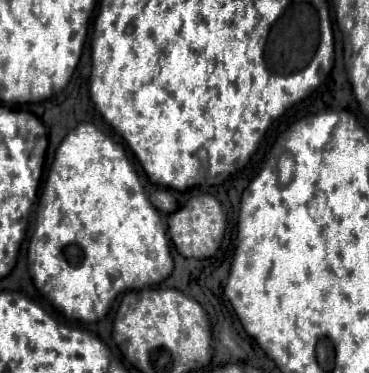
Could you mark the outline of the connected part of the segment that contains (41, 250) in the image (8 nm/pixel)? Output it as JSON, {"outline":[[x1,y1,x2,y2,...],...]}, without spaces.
{"outline":[[92,123,70,131,56,149,44,191,40,195,36,229,28,250,34,285,68,319,94,323,102,319,114,299,128,289,162,283,172,273,172,255,166,225,148,201,138,174,122,145]]}

